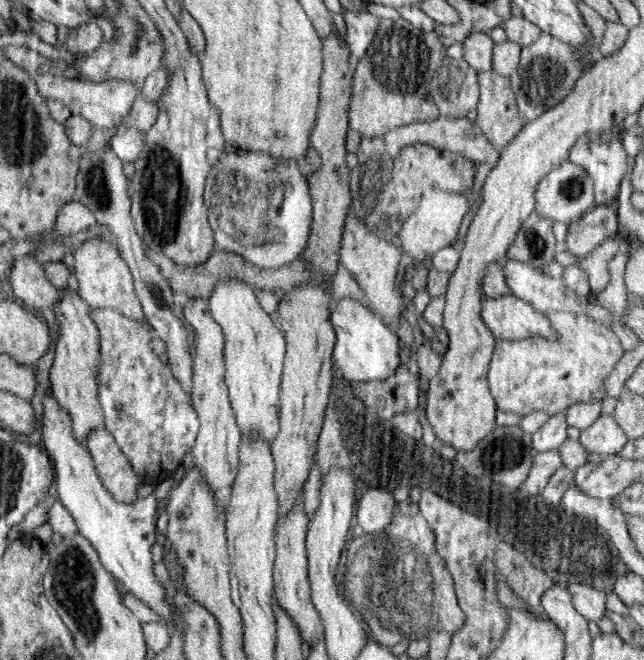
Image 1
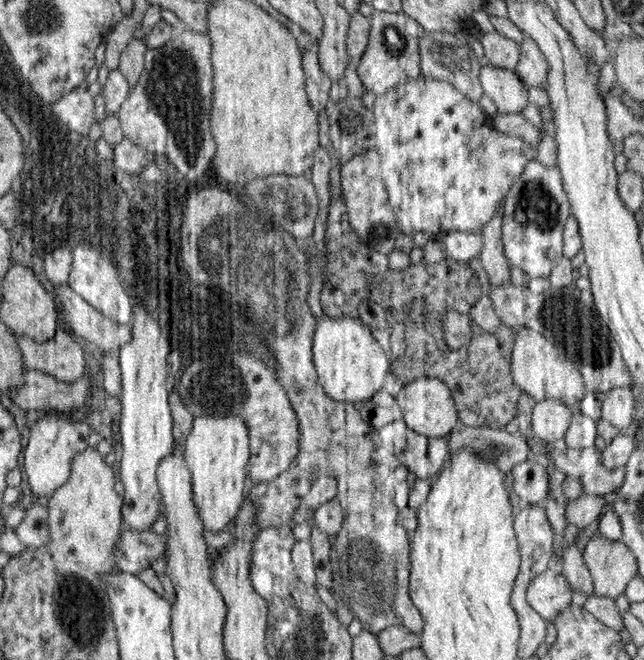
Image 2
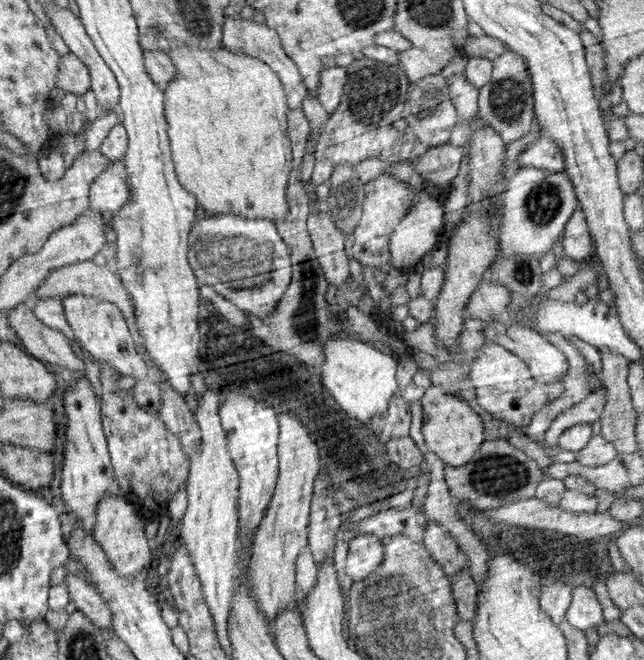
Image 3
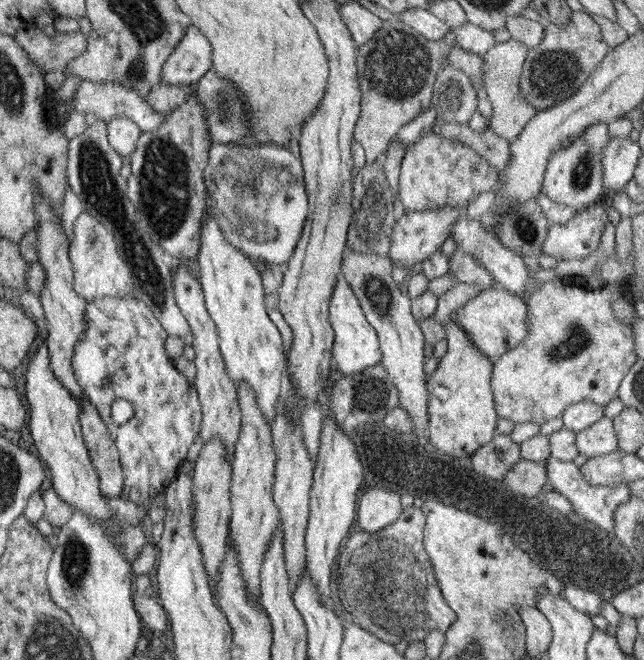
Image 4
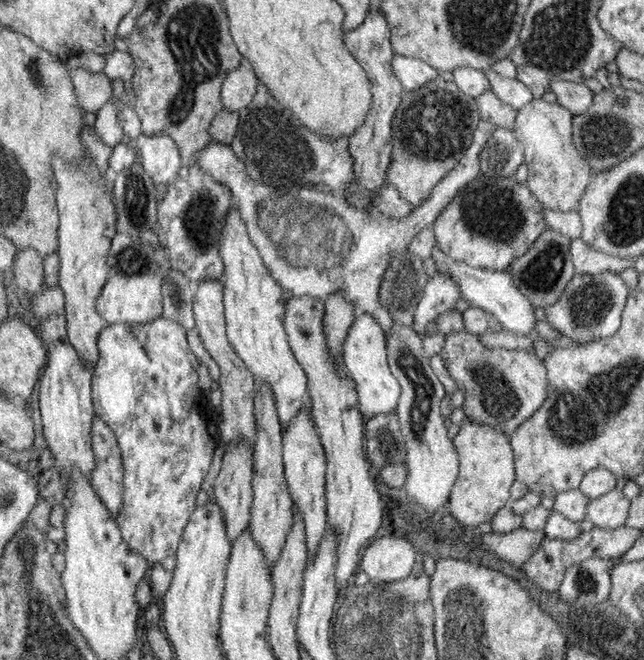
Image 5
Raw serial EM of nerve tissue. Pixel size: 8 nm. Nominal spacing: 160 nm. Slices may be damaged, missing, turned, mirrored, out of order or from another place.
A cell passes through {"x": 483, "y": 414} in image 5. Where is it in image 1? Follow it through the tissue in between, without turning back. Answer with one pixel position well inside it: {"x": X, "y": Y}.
{"x": 507, "y": 318}

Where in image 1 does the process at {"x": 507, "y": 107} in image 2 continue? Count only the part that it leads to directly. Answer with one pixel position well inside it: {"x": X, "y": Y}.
{"x": 477, "y": 47}

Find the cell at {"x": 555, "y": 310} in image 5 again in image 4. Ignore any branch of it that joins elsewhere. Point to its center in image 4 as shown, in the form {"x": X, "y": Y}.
{"x": 580, "y": 236}

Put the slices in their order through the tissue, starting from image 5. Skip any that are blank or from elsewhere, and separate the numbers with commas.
5, 4, 1, 3, 2

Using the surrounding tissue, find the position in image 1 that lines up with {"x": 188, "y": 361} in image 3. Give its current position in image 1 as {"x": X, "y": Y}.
{"x": 197, "y": 324}

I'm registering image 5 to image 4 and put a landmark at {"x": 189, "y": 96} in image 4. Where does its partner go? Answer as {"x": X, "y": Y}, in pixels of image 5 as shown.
{"x": 231, "y": 134}

